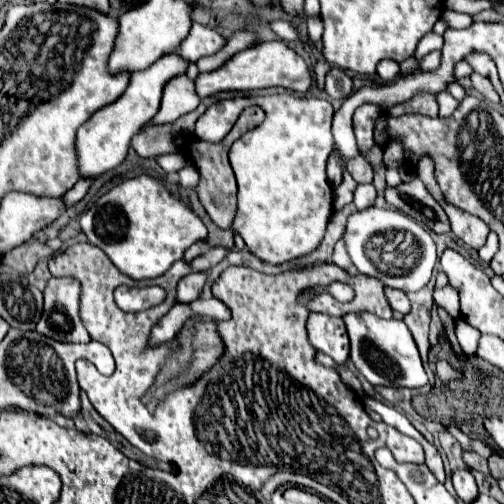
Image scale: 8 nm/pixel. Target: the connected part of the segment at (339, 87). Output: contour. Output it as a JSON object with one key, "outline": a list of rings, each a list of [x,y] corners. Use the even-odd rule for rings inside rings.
{"outline":[[[332,66],[326,74],[326,92],[332,98],[346,98],[354,92],[352,78],[337,66]]]}

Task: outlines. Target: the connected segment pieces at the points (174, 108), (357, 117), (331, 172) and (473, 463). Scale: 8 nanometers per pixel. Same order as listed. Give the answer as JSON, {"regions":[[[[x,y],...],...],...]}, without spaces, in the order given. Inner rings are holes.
{"regions":[[[[176,76],[168,80],[162,92],[162,102],[158,114],[150,120],[150,124],[168,124],[186,112],[194,110],[200,104],[200,98],[194,94],[194,82],[188,76]]],[[[364,104],[364,106],[360,106],[360,108],[354,112],[352,124],[354,124],[354,134],[356,134],[358,148],[360,148],[362,152],[370,152],[372,146],[374,146],[372,132],[374,132],[374,120],[378,118],[380,110],[382,110],[380,106]]],[[[334,154],[328,160],[328,182],[332,184],[332,188],[336,188],[336,184],[342,180],[342,168],[338,164],[338,160],[334,158]]],[[[464,452],[464,462],[472,468],[472,470],[478,470],[478,472],[482,472],[482,474],[490,474],[490,468],[488,468],[488,462],[482,458],[482,456],[478,456],[476,452]]]]}

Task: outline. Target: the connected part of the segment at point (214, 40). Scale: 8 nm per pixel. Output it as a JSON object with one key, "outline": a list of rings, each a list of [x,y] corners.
{"outline":[[[192,22],[192,28],[190,28],[188,36],[182,40],[178,54],[188,62],[196,62],[202,56],[210,56],[210,54],[218,52],[224,46],[224,42],[226,40],[216,30],[202,26],[198,22]]]}

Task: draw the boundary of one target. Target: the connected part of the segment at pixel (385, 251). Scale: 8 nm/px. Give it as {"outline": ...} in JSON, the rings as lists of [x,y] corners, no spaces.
{"outline":[[[372,206],[352,214],[346,224],[344,240],[358,272],[378,278],[384,286],[416,292],[426,286],[432,276],[436,264],[436,244],[420,222],[400,210]]]}

